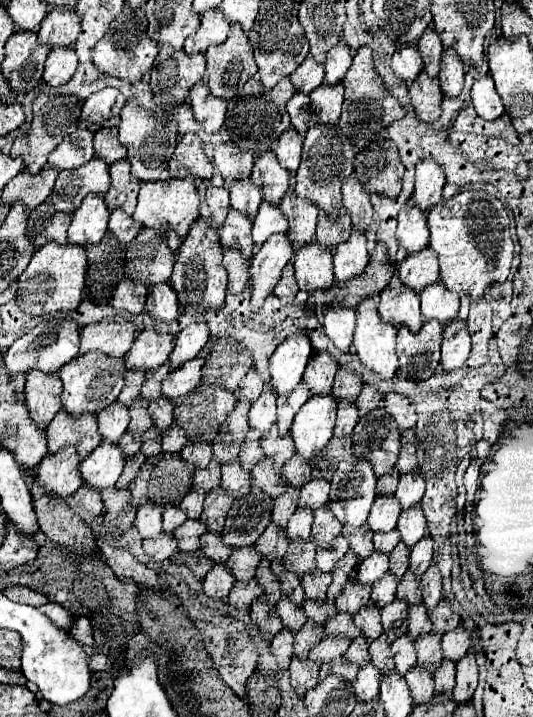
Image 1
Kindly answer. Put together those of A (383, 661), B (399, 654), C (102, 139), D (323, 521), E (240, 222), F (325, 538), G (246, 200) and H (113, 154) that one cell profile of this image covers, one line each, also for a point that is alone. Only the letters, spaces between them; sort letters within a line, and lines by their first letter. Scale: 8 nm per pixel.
A
B
C H
D F
E
G

